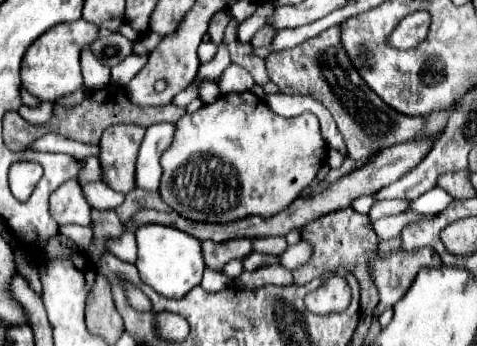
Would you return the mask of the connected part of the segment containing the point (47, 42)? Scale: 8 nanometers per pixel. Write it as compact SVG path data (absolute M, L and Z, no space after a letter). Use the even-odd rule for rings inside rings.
M83 18L77 22L67 22L47 30L41 38L37 38L21 60L21 84L37 96L41 102L55 102L61 96L67 96L79 88L83 88L83 76L79 70L79 54L85 42L93 42L99 34L99 28L85 22Z

